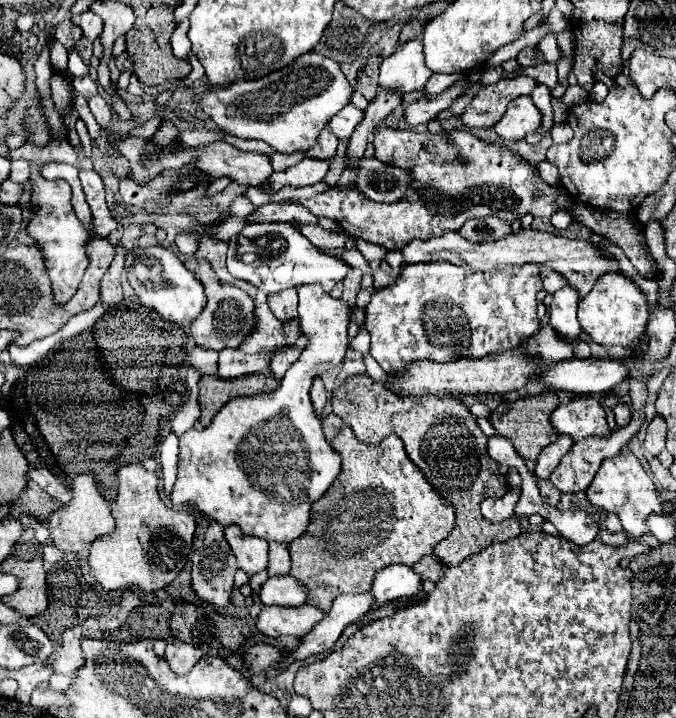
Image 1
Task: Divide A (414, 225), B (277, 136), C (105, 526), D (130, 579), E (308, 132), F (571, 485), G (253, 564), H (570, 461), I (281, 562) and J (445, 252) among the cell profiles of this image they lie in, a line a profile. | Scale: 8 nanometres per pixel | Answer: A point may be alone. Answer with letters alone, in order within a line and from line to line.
A
B E
C
D
F H
G
I
J

